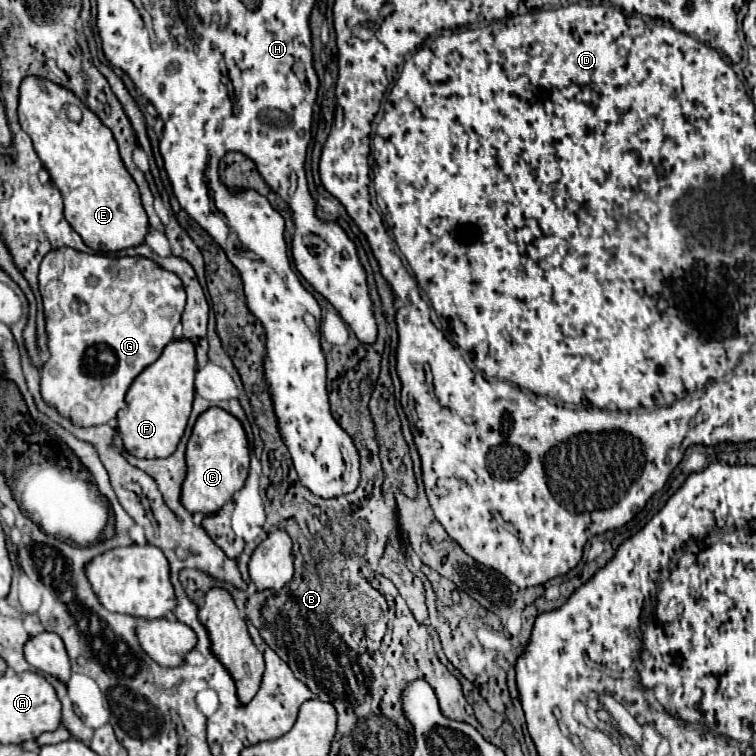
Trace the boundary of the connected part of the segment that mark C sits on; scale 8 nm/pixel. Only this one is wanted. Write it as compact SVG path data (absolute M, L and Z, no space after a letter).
M208 409L198 417L186 445L186 477L180 491L180 503L192 515L216 515L232 501L232 495L244 487L248 465L248 439L240 421L224 409Z

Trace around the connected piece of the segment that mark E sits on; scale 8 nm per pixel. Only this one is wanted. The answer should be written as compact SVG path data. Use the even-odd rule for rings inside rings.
M26 77L26 81L22 81L18 119L22 129L30 135L52 183L62 193L66 221L82 241L98 253L116 253L142 245L148 233L148 217L140 201L138 185L126 171L110 129L106 129L74 93L38 77ZM66 103L82 107L80 123L72 123L66 117Z

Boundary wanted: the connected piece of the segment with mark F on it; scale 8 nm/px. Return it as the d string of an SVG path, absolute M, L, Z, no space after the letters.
M172 341L160 359L146 367L130 385L126 405L118 411L118 433L124 449L134 457L156 459L174 453L192 411L196 353L190 341Z

